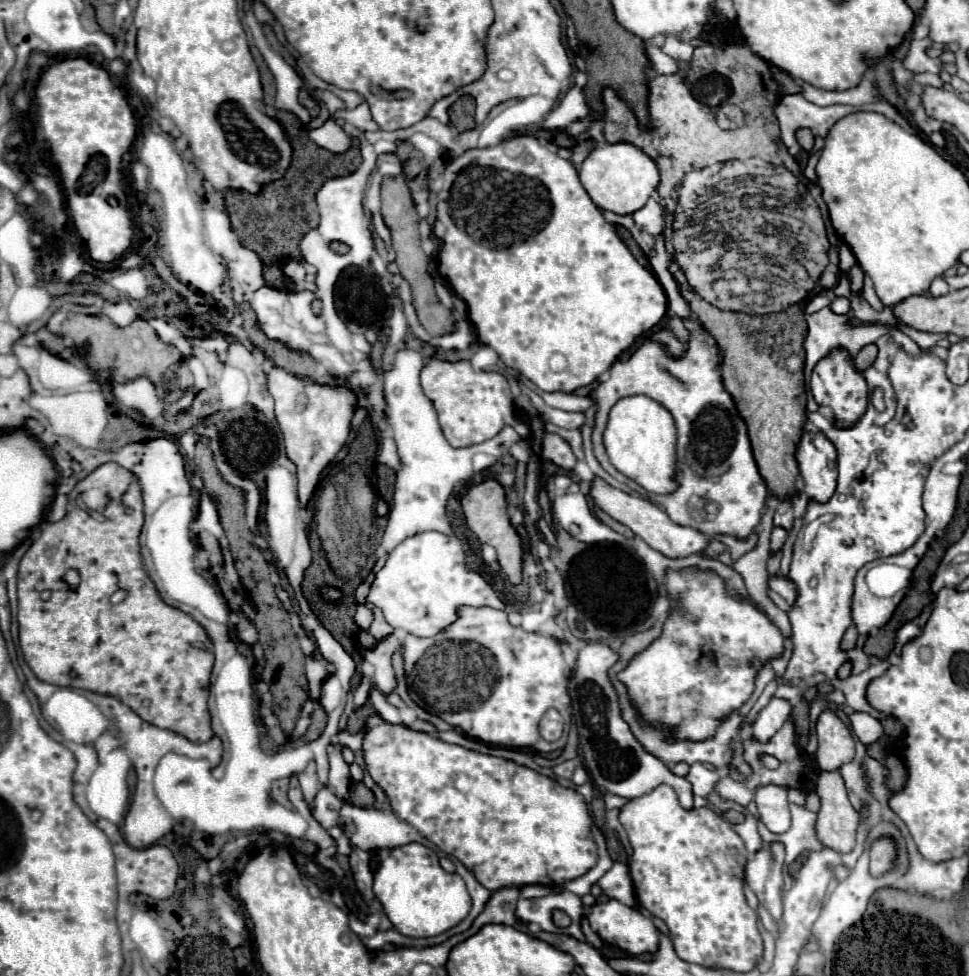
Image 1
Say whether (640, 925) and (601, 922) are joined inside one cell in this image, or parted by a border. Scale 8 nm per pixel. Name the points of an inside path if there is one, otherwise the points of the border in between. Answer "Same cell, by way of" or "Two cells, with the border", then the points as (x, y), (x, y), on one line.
Same cell, by way of (613, 926), (608, 919)

